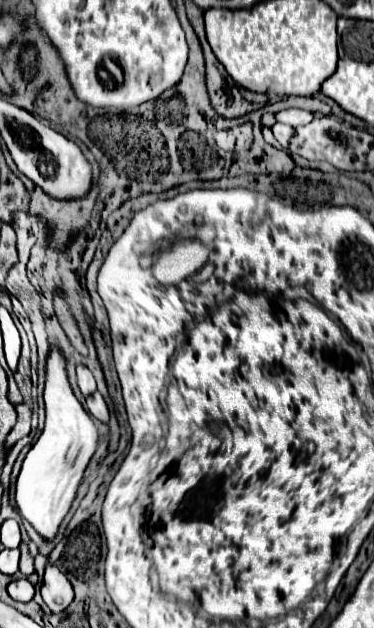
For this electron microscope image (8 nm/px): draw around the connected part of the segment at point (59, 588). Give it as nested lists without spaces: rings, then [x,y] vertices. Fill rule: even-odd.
[[[55,566],[45,568],[41,596],[51,612],[61,612],[73,602],[73,588],[71,588],[67,576],[61,574]]]

